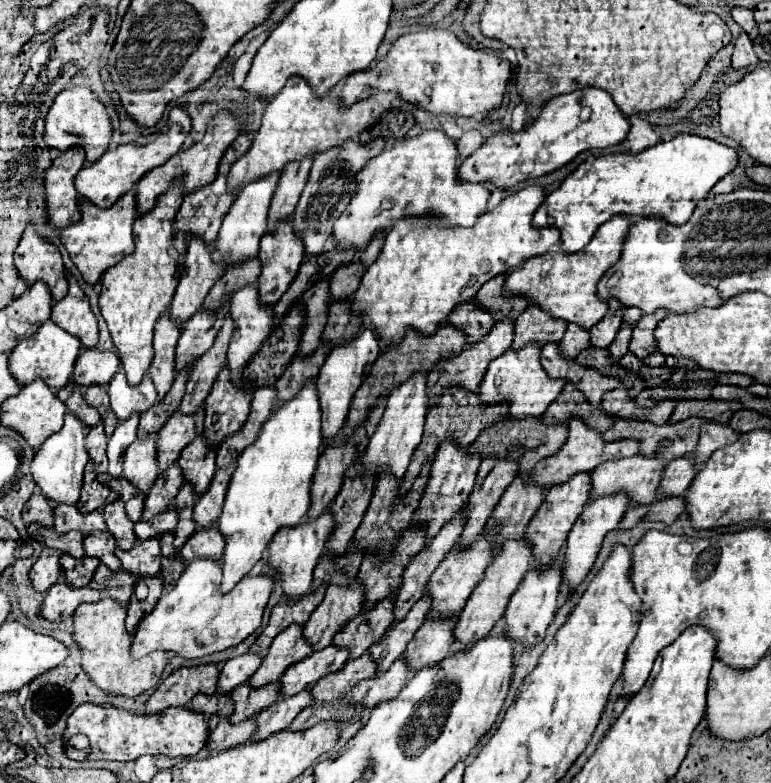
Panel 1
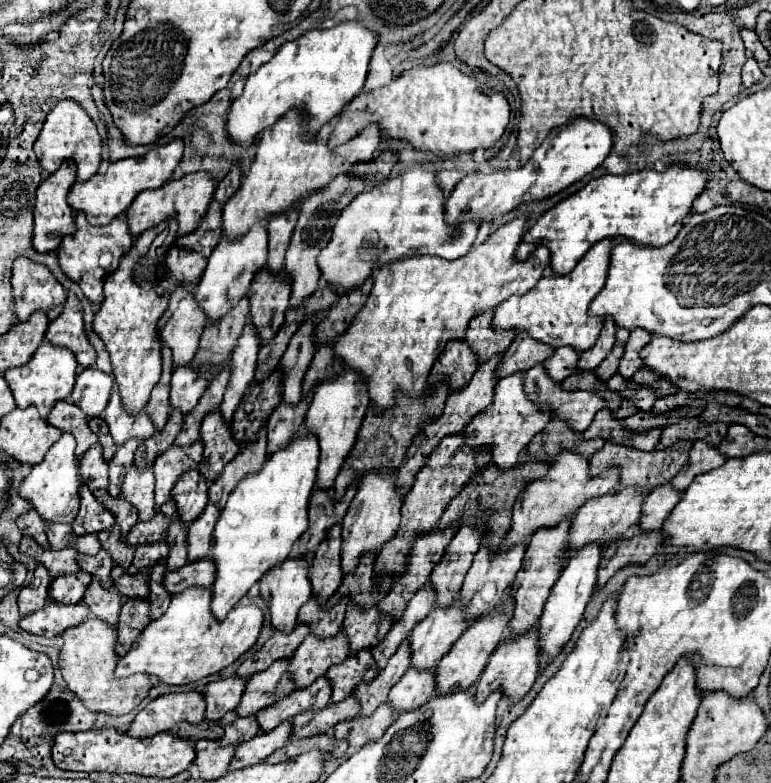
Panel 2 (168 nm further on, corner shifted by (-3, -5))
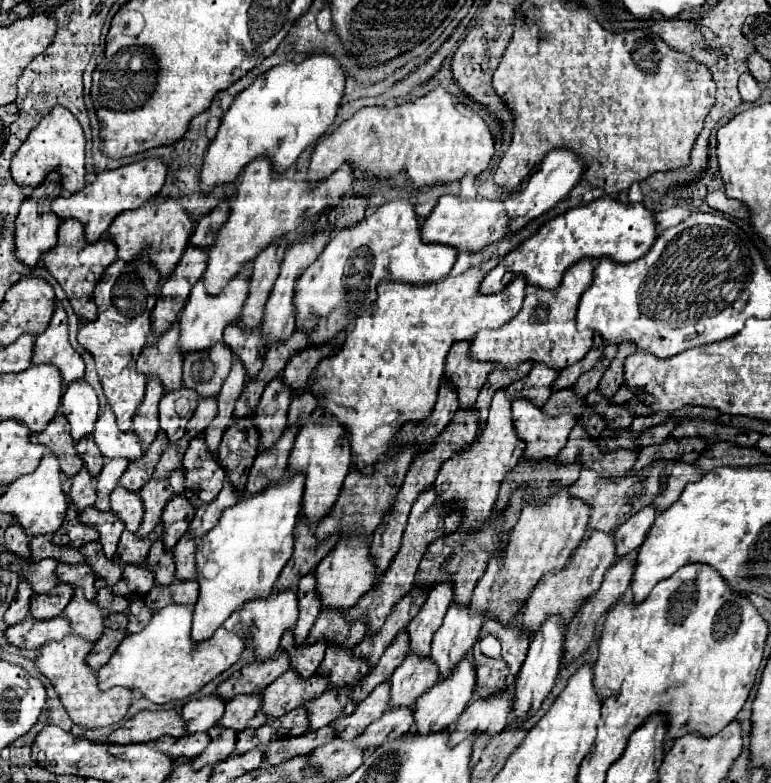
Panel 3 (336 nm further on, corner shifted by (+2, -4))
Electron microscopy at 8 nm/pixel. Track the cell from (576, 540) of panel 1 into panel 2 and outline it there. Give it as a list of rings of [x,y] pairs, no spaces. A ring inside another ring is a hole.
[[[587,545],[581,549],[573,559],[569,559],[567,567],[561,571],[557,583],[551,589],[551,595],[545,603],[543,615],[539,619],[539,645],[541,645],[541,669],[553,663],[553,659],[561,653],[561,649],[569,643],[575,627],[579,625],[583,611],[593,595],[595,581],[597,581],[597,565],[601,561],[601,549],[597,545]]]

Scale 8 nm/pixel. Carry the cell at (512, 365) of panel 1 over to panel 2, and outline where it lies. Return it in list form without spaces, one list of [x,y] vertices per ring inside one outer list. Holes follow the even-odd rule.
[[[513,373],[495,385],[495,397],[493,397],[489,411],[477,415],[469,423],[469,427],[465,427],[465,431],[463,431],[465,445],[471,445],[471,449],[489,447],[491,449],[491,463],[497,469],[507,471],[517,465],[519,453],[527,447],[527,443],[537,433],[541,433],[545,429],[549,419],[551,419],[549,415],[537,413],[537,405],[529,405],[529,401],[525,401],[523,373]]]

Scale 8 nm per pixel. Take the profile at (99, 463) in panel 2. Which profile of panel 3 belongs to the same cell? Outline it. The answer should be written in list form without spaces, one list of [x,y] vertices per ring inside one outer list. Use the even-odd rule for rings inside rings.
[[[82,468],[80,474],[68,476],[64,480],[64,492],[70,496],[70,500],[76,504],[78,512],[84,510],[84,506],[90,506],[96,502],[96,480],[90,476],[86,468]]]

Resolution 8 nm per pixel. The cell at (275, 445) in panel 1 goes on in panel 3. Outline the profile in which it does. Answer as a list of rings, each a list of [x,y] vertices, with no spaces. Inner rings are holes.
[[[304,472],[282,476],[270,482],[262,492],[242,498],[238,504],[228,506],[216,528],[198,540],[196,566],[200,582],[200,600],[194,606],[192,638],[196,642],[210,638],[224,620],[252,598],[264,598],[272,592],[278,574],[292,556],[294,528],[302,510]]]

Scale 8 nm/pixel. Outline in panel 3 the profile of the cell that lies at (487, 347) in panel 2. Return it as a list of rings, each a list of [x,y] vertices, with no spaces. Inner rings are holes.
[[[456,342],[456,346],[452,344],[444,368],[444,378],[448,378],[456,386],[462,408],[470,408],[476,402],[486,376],[494,368],[496,366],[492,362],[472,360],[470,342]]]

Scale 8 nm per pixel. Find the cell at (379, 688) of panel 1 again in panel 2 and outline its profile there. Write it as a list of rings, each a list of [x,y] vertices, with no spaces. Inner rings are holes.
[[[383,703],[371,717],[355,717],[343,721],[341,725],[335,725],[331,729],[331,735],[335,739],[345,739],[349,743],[349,753],[355,753],[369,741],[381,739],[385,729],[393,723],[393,719],[395,719],[393,709],[389,709],[387,703]]]

